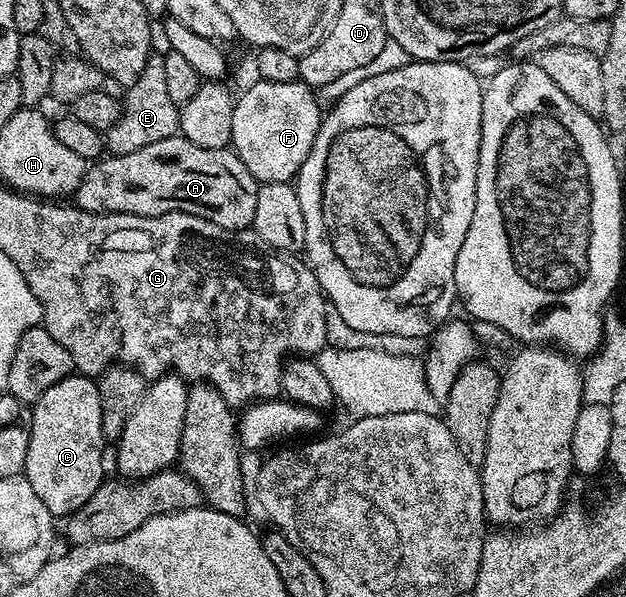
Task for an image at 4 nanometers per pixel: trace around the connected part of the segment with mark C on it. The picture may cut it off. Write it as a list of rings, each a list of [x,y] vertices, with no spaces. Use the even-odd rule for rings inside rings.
[[[84,375],[64,377],[55,387],[47,387],[32,406],[31,431],[27,443],[24,477],[43,499],[43,507],[54,518],[65,519],[79,511],[106,480],[103,411],[96,380]]]

